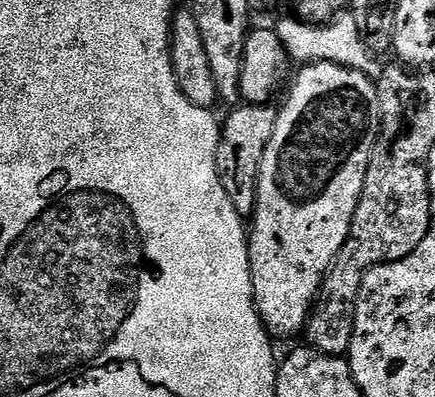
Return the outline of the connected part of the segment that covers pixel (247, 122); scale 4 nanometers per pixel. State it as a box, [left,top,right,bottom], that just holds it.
[215,103,277,218]

